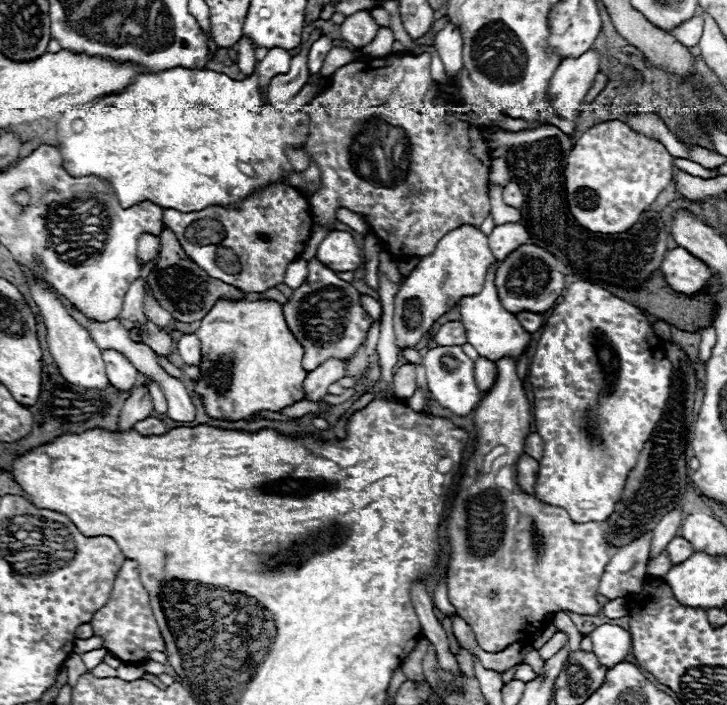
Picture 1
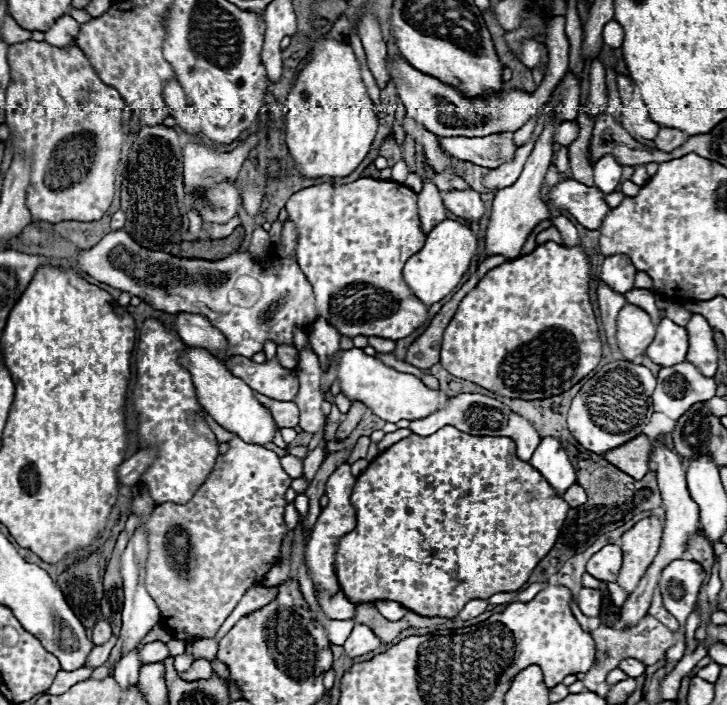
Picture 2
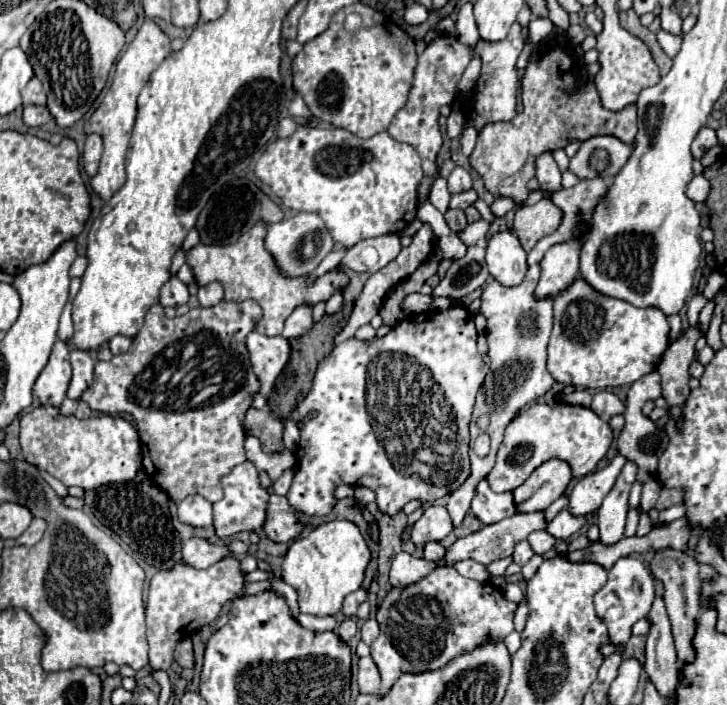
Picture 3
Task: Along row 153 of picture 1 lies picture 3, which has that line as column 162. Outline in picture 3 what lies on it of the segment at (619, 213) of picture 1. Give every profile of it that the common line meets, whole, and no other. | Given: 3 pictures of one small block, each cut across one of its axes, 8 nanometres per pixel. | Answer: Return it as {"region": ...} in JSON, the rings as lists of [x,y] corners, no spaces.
{"region":[[[224,558],[206,570],[196,570],[184,562],[178,562],[170,570],[160,570],[148,590],[146,602],[146,626],[148,626],[148,644],[150,644],[150,666],[152,670],[168,670],[174,662],[174,646],[178,640],[192,636],[202,626],[216,620],[222,606],[242,590],[244,574],[240,562],[234,558]]]}

